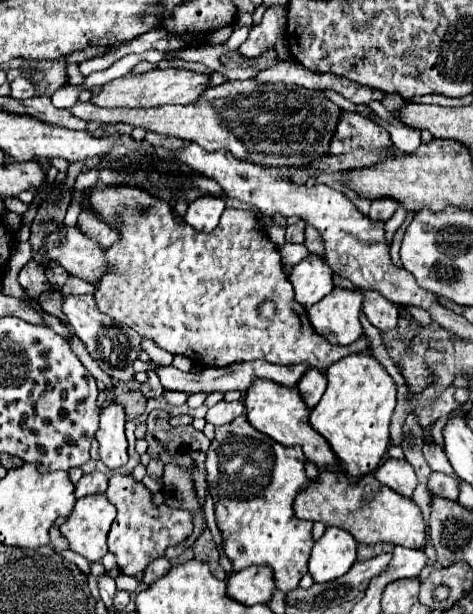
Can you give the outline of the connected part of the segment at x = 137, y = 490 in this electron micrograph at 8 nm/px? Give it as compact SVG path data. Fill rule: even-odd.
M114 474L110 478L106 496L118 510L118 516L108 532L108 550L116 556L116 562L122 574L136 576L154 558L164 556L166 546L180 544L184 538L192 534L192 516L188 510L168 508L164 504L154 506L150 500L152 494L146 490L142 482L136 482L132 476Z

